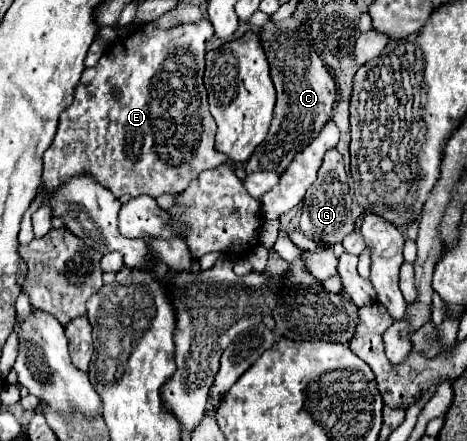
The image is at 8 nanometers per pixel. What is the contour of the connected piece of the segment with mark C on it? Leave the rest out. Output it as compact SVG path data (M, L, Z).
M267 22L259 30L263 48L267 52L267 60L271 64L271 78L277 90L277 104L273 122L267 138L255 148L249 162L245 164L247 174L257 170L285 172L289 160L295 158L305 146L317 138L323 126L333 118L333 110L337 104L337 84L325 62L319 58L313 40L305 32L297 30L281 30L273 22Z

